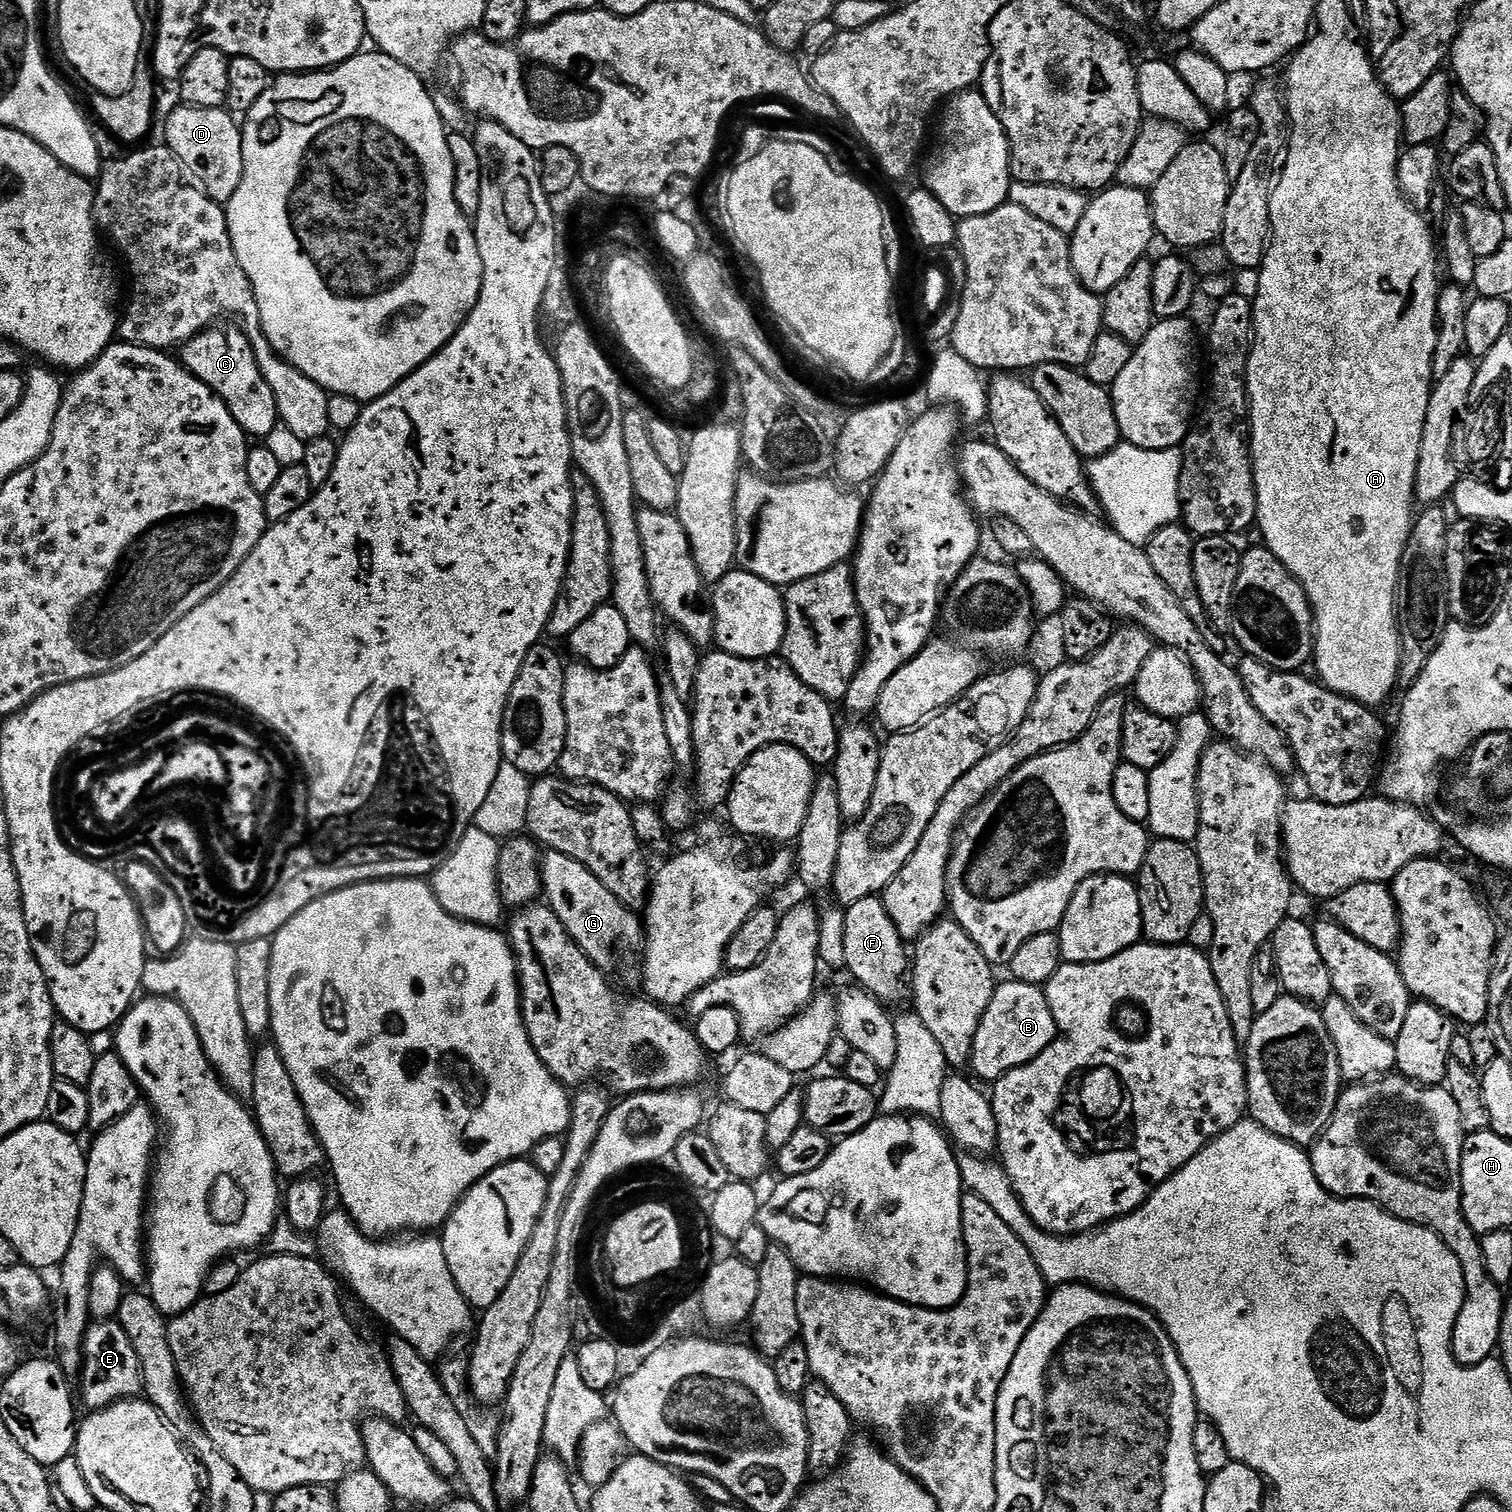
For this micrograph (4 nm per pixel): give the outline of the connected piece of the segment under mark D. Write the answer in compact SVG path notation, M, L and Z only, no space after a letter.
M179 107L168 116L166 147L181 160L209 196L221 202L231 200L244 173L244 134L237 117L224 108Z

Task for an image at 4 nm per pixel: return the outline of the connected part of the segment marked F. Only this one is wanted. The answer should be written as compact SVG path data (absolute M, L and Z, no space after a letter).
M879 895L867 896L847 905L846 918L846 958L844 968L853 976L855 983L864 991L872 993L877 1000L889 1002L900 992L900 979L910 968L910 952L906 941L898 930Z

